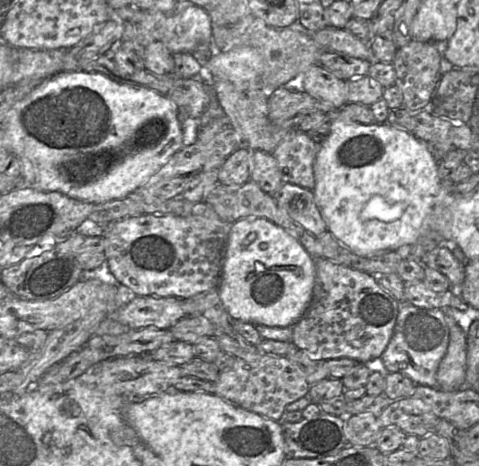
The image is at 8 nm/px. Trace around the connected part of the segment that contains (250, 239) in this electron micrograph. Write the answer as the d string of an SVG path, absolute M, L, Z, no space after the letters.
M259 217L241 218L230 225L218 292L232 320L294 326L313 300L315 280L315 259L281 226Z

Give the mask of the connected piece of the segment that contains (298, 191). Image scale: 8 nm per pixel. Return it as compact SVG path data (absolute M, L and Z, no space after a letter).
M284 183L281 188L272 195L277 205L288 216L306 231L318 236L327 231L327 224L322 217L312 190Z

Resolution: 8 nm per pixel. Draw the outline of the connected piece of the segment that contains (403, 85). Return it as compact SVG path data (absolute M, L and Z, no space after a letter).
M412 39L397 50L392 62L396 71L396 85L403 95L403 107L410 113L430 110L433 95L442 78L441 62L446 51L445 43L422 42Z

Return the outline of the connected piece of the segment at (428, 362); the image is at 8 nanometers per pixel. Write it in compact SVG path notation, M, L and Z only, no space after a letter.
M400 303L393 335L380 357L378 367L385 373L399 372L418 385L437 387L436 373L449 344L450 330L442 309L424 309Z

